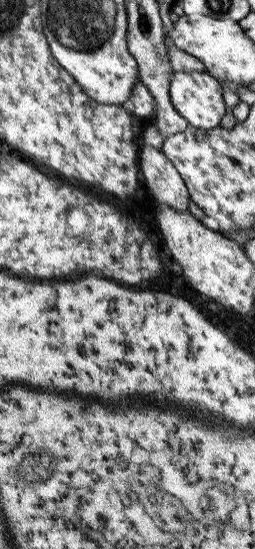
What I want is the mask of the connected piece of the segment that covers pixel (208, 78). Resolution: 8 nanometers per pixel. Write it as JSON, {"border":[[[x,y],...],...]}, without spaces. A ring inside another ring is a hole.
{"border":[[[174,71],[169,86],[170,102],[192,127],[210,130],[226,114],[218,80],[205,71]]]}

